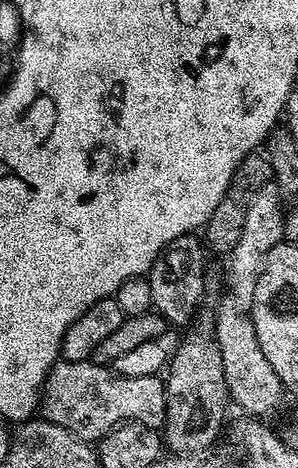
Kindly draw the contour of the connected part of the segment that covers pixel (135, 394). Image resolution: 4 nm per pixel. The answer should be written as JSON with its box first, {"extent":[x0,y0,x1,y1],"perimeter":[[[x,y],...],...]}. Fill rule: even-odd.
{"extent":[42,361,167,444],"perimeter":[[[57,361],[42,391],[42,414],[47,421],[66,428],[75,438],[92,444],[105,438],[124,421],[138,421],[153,428],[164,425],[167,387],[159,375],[122,377],[94,361]]]}

